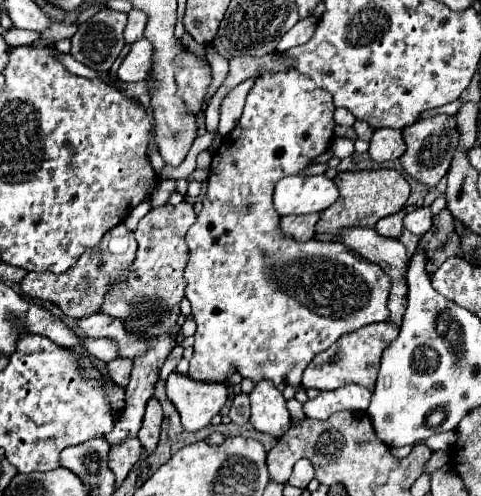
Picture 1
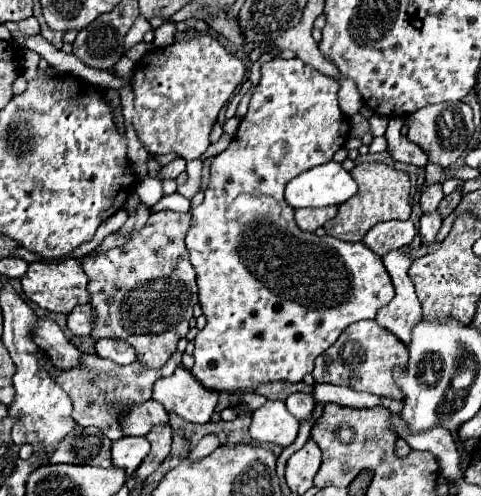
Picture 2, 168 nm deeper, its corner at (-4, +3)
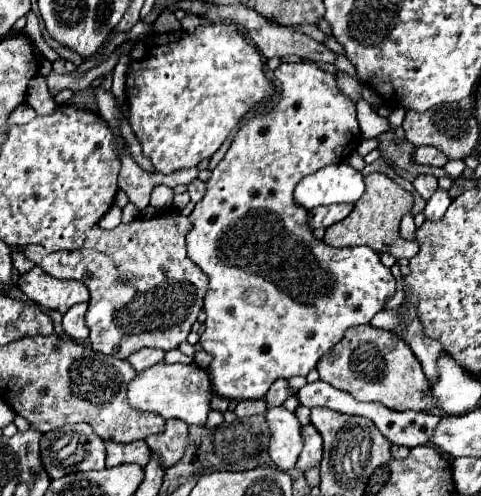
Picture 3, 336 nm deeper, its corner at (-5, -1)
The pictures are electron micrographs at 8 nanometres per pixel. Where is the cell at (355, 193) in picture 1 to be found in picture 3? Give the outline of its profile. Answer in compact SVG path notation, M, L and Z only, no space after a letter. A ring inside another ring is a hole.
M370 174L364 178L366 190L356 202L354 210L350 212L348 218L340 220L340 224L332 224L326 228L324 242L334 248L344 248L344 246L354 246L354 244L364 244L372 248L376 254L390 252L396 259L412 258L416 255L418 244L415 241L402 240L400 238L400 220L406 212L412 210L412 194L400 188L392 178L386 174Z

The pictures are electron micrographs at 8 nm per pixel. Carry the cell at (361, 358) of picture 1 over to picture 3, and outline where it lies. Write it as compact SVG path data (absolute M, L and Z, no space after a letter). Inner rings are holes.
M352 326L344 338L318 362L320 378L338 390L352 394L358 402L378 402L390 410L434 410L436 398L428 394L428 378L410 346L394 332L366 326Z

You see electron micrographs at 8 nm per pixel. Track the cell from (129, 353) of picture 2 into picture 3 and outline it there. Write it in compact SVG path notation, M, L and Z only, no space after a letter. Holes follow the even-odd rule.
M146 348L146 350L140 350L140 352L134 352L130 358L128 358L128 362L140 372L140 370L144 370L144 368L150 368L152 364L156 364L156 362L160 362L162 358L164 358L164 350L158 350L158 348Z

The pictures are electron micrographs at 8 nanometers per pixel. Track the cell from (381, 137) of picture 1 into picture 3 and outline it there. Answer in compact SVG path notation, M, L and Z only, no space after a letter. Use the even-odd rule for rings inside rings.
M420 146L414 152L414 162L418 164L430 164L430 166L444 166L448 162L448 158L444 158L444 154L440 154L440 150L436 150L434 146Z

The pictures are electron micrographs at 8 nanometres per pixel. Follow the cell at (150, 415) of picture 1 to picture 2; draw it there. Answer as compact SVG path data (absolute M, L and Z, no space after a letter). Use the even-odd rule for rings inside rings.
M155 426L155 430L151 430L151 434L147 434L147 440L151 442L151 452L145 456L145 460L141 462L141 466L135 472L135 476L139 480L145 480L167 458L169 450L171 450L171 428Z

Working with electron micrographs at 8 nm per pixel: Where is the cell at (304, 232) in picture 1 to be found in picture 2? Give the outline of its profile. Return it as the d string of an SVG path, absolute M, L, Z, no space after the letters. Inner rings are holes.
M335 206L325 208L299 208L295 210L295 222L305 232L315 232L319 226L323 226L327 220L331 220L337 214Z

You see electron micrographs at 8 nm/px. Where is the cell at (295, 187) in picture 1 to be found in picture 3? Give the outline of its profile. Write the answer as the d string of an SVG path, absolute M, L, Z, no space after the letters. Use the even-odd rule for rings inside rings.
M348 162L330 164L302 178L294 190L294 198L306 210L342 202L358 202L364 194L364 176Z

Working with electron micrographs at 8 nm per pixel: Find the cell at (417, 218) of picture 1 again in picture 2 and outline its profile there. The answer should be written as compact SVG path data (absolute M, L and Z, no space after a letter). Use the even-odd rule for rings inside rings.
M433 184L433 186L429 186L425 192L423 192L423 196L421 196L421 210L423 210L423 214L427 214L427 212L435 212L437 210L437 206L439 206L439 202L443 200L443 190L441 190L441 184Z

